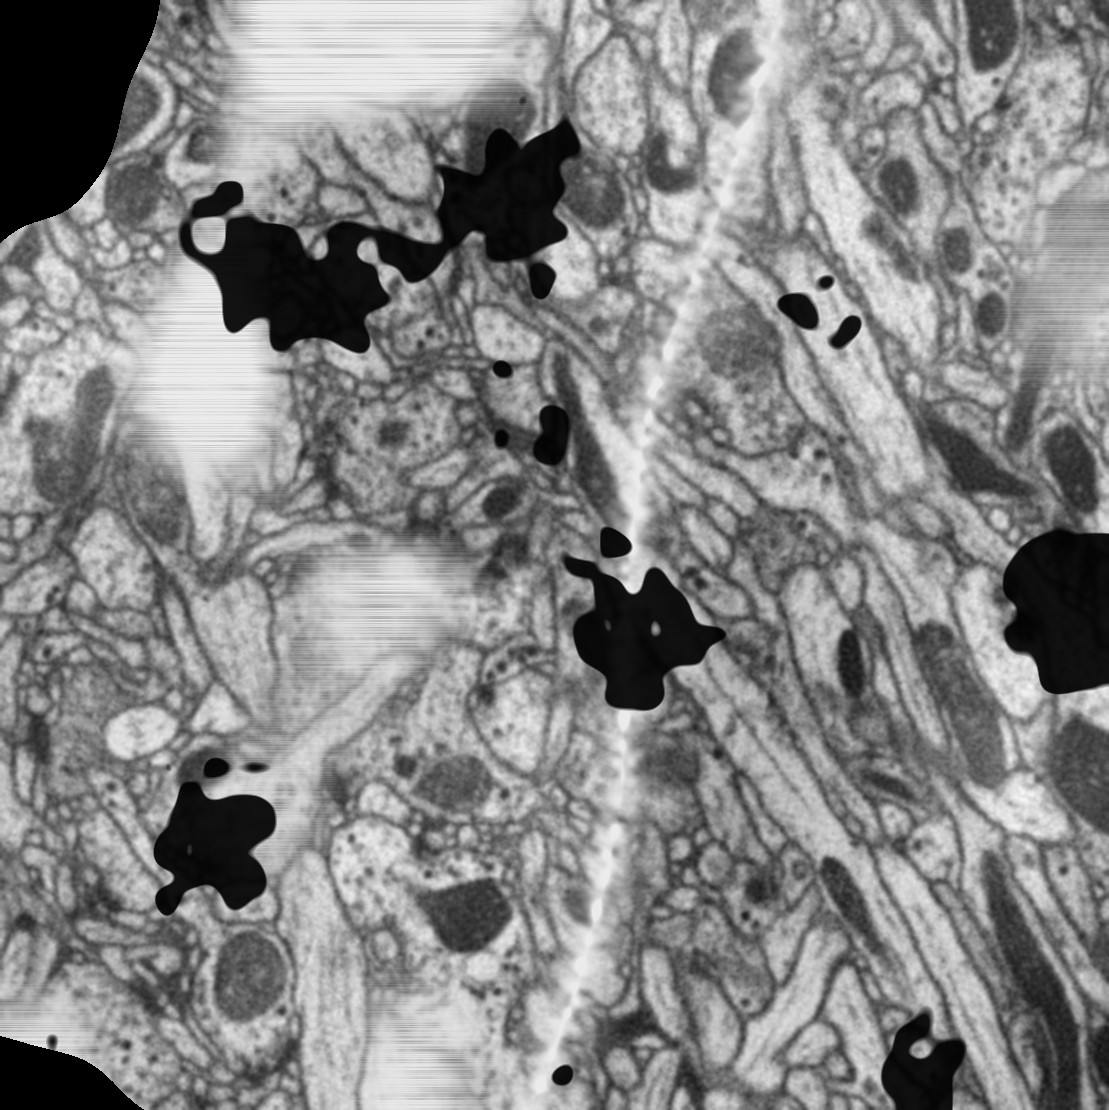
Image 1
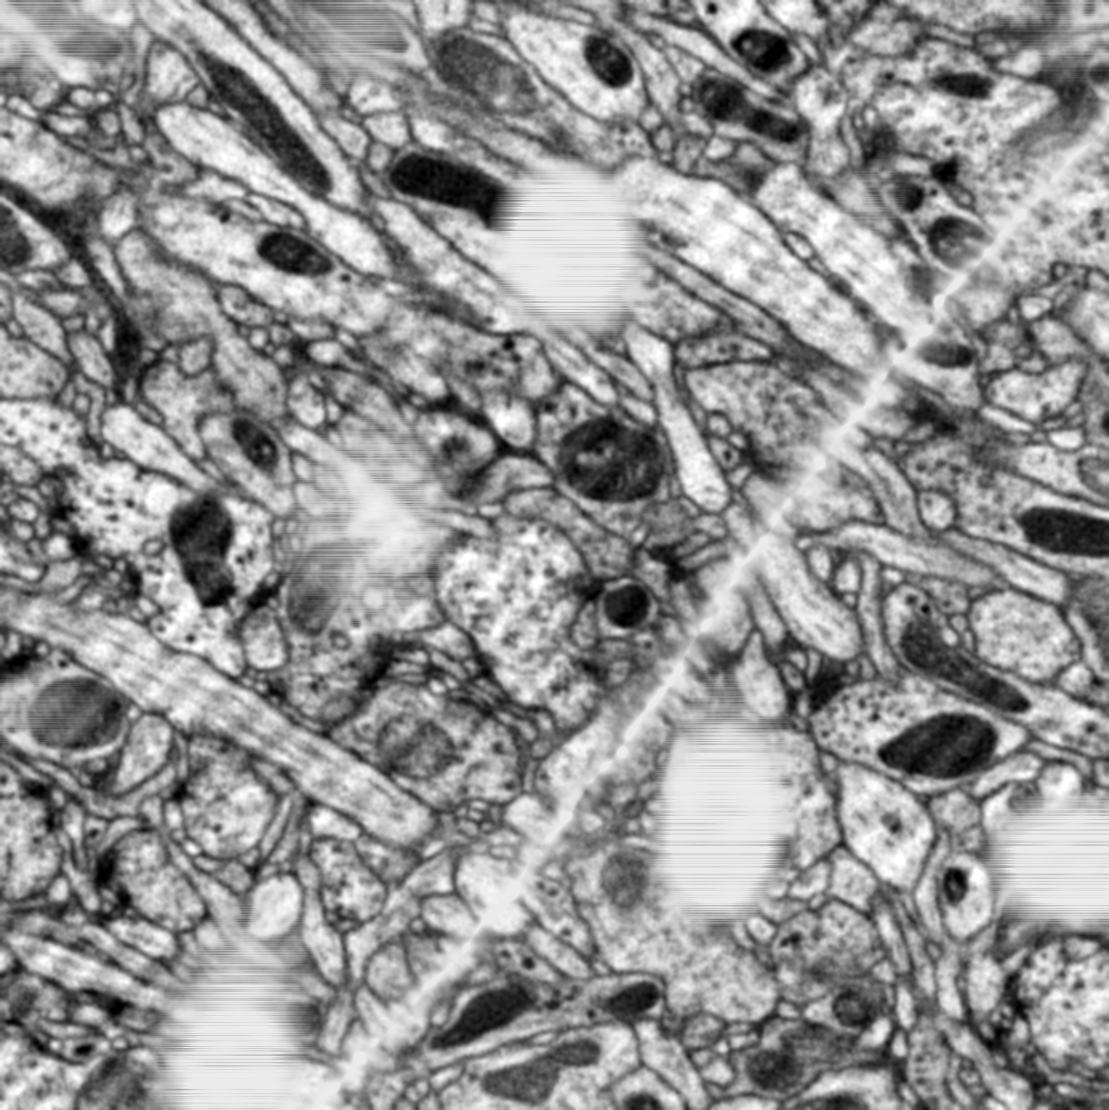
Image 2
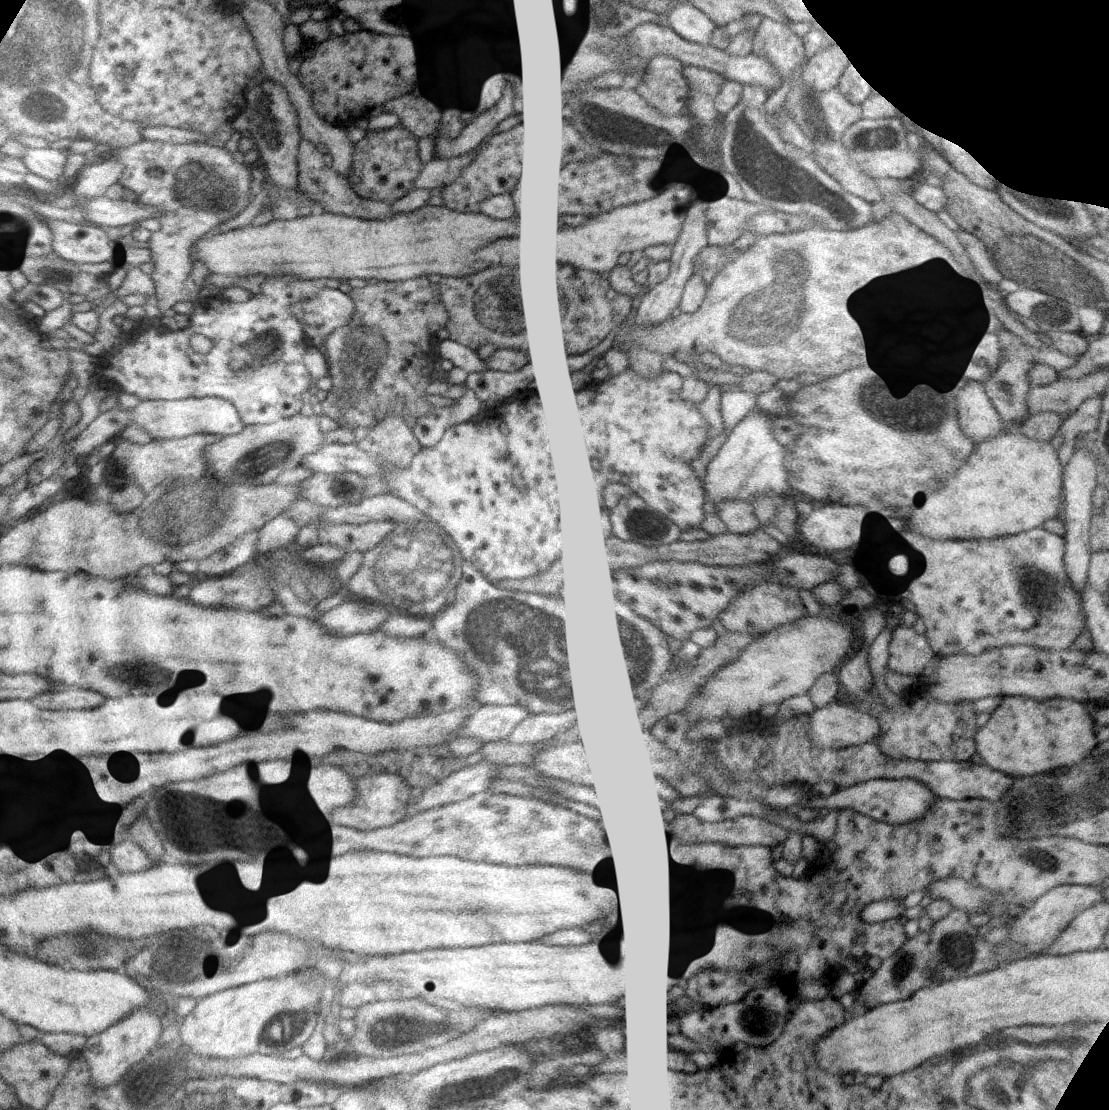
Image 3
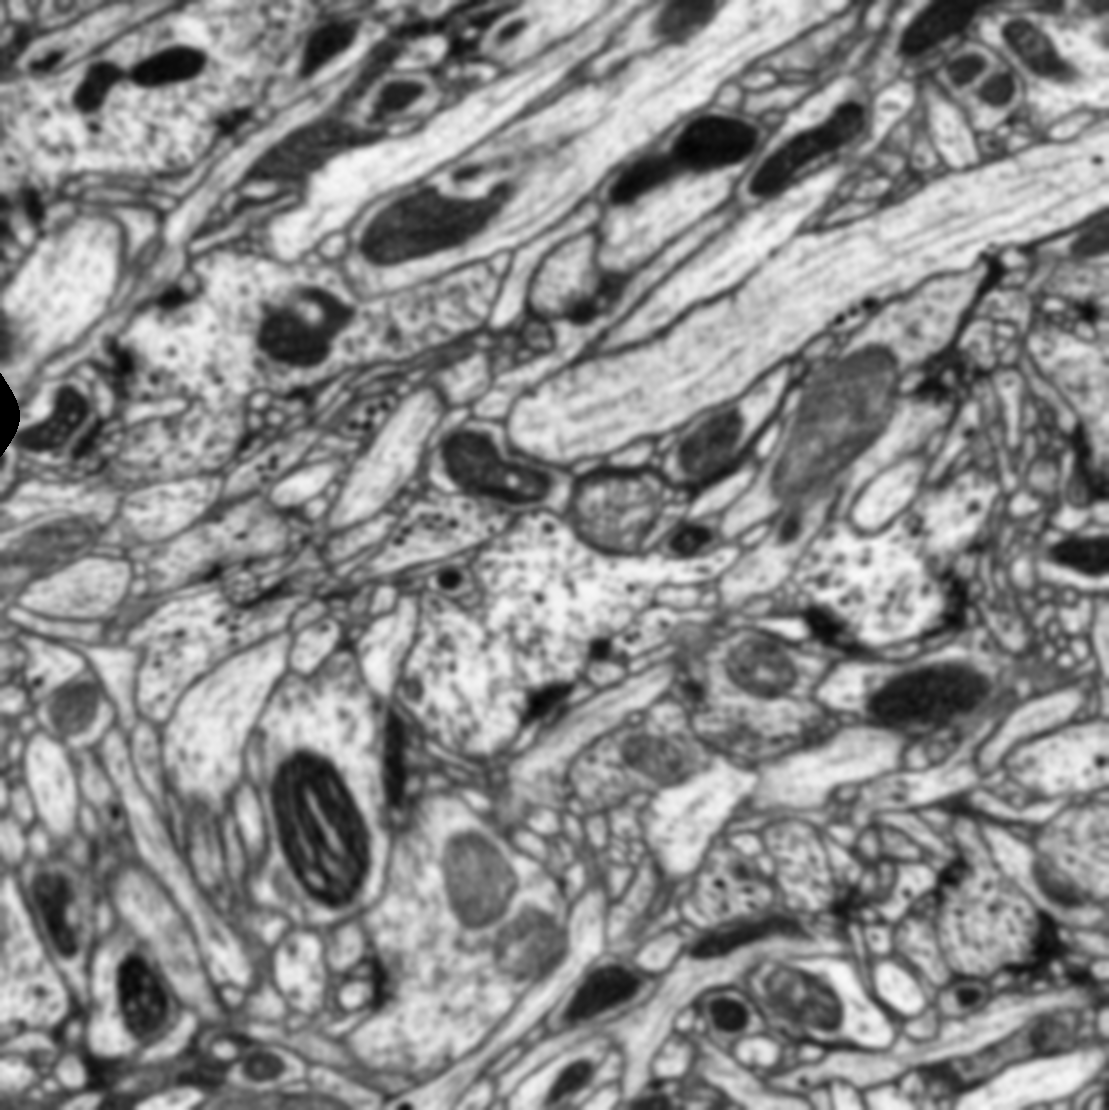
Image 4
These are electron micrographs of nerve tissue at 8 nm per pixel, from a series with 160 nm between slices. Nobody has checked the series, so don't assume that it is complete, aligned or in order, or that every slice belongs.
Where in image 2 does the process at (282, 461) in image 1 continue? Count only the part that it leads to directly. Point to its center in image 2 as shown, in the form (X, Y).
(528, 815)

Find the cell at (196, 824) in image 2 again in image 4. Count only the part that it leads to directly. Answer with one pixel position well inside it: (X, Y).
(895, 844)

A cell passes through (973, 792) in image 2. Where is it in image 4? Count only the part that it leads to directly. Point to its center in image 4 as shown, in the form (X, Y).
(51, 667)

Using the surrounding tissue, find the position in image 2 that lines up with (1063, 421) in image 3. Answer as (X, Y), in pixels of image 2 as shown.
(901, 896)

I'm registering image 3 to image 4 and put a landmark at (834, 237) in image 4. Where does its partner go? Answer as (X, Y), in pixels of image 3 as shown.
(94, 676)

